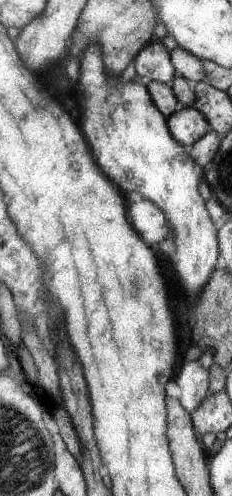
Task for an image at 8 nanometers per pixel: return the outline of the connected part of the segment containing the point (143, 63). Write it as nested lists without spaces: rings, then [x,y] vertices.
[[[152,41],[135,56],[136,74],[139,78],[171,84],[174,80],[175,65],[171,61],[171,52],[161,43]]]

